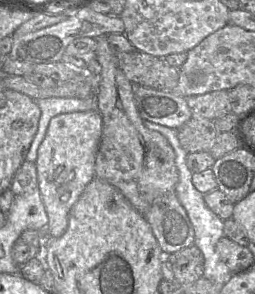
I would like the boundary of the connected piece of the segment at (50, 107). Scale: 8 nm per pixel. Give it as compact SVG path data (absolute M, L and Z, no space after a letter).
M48 97L34 99L41 110L37 133L31 143L26 155L26 160L35 163L37 152L42 143L50 120L59 114L70 112L85 112L96 110L95 104L91 99L79 99L73 97Z

